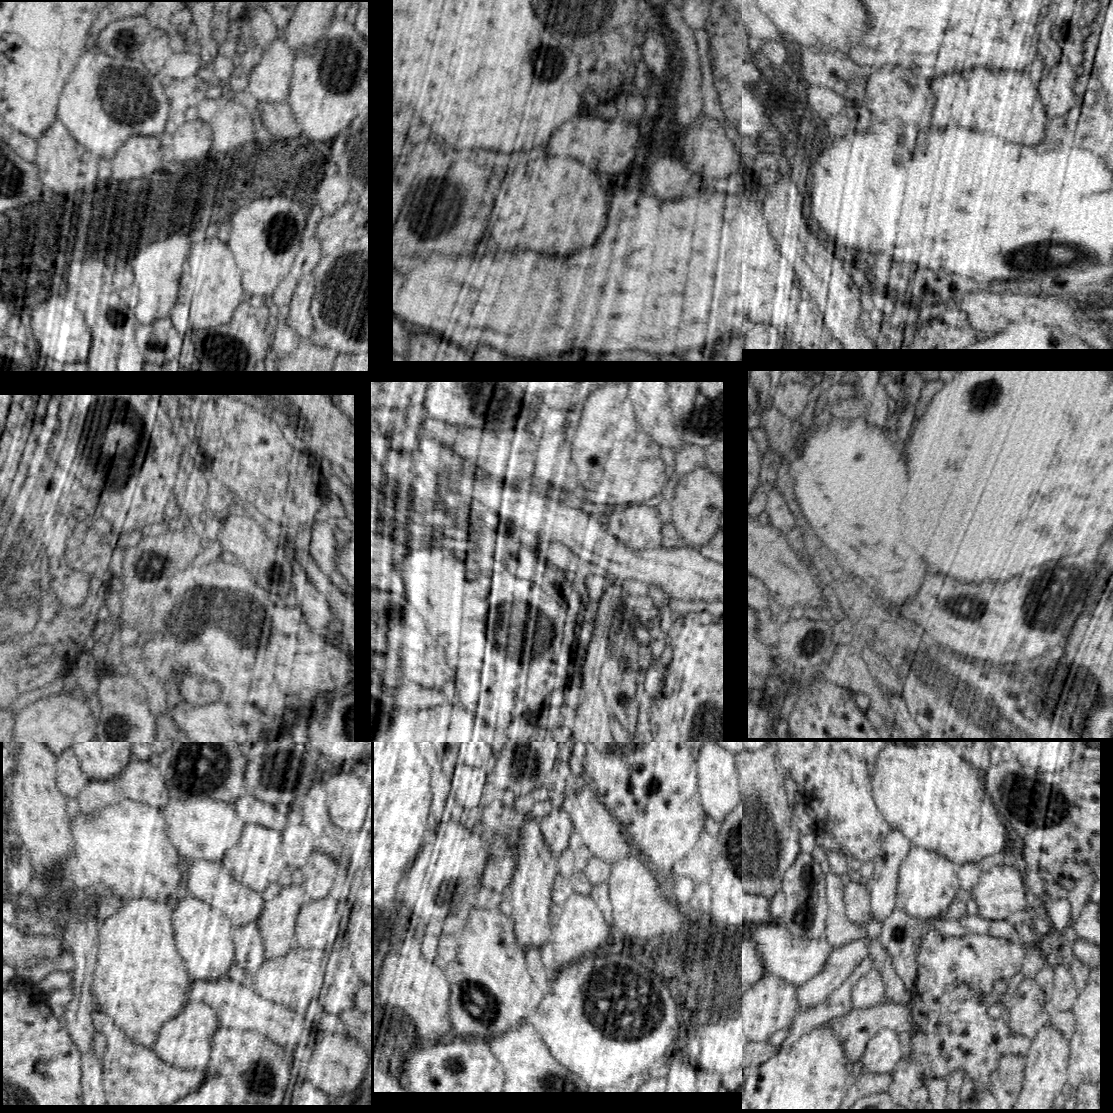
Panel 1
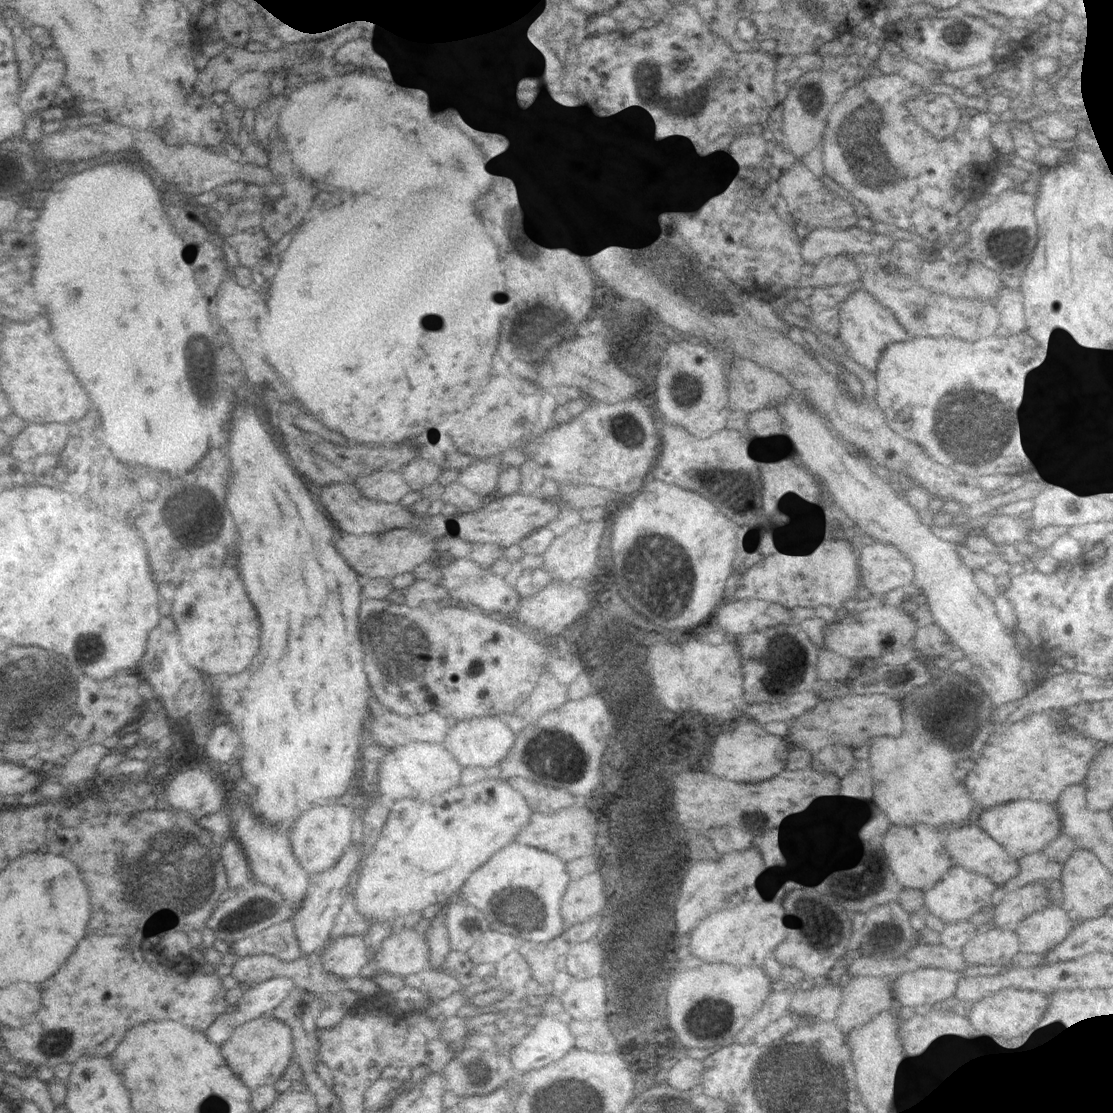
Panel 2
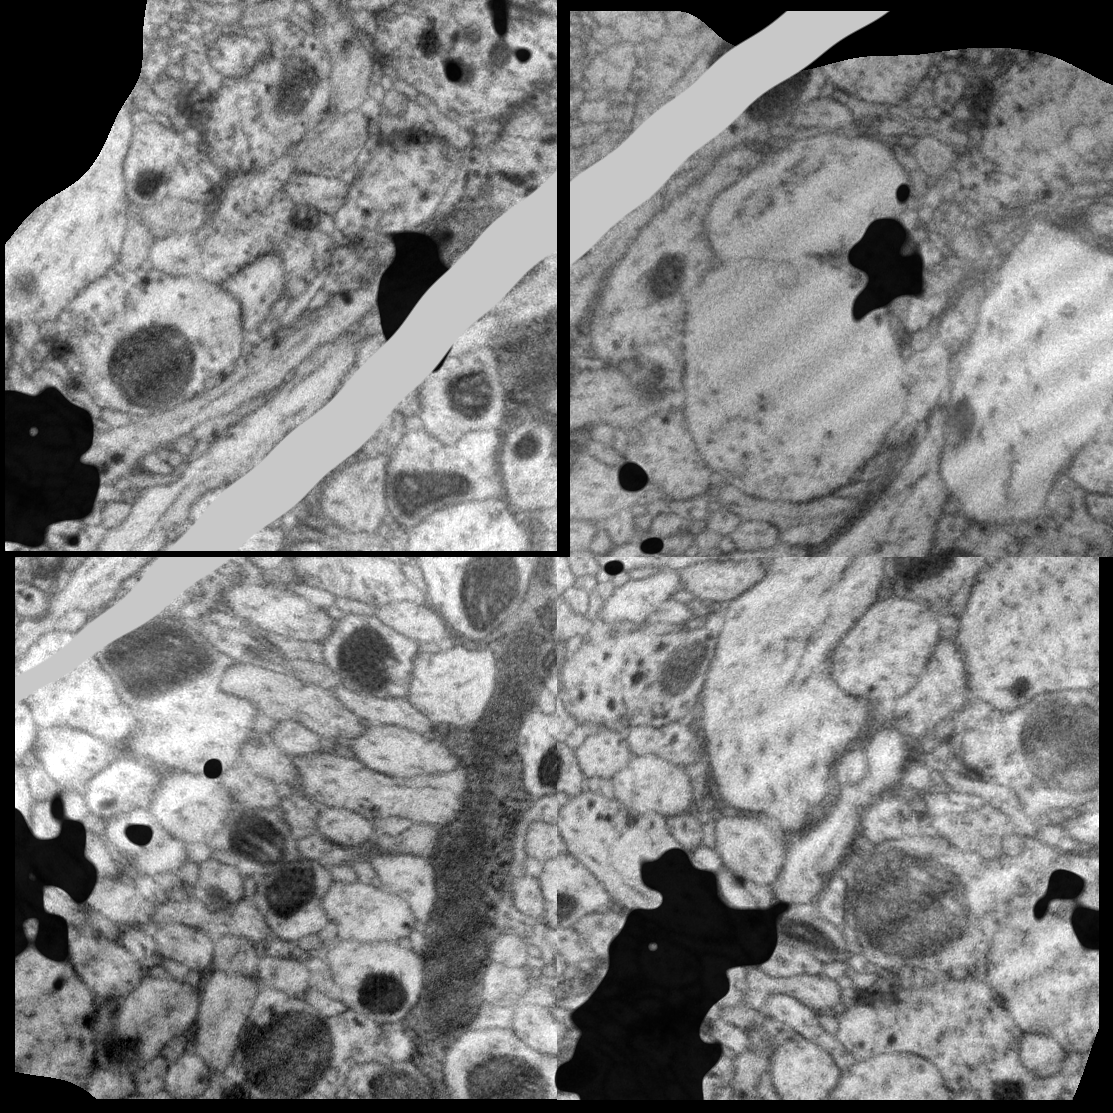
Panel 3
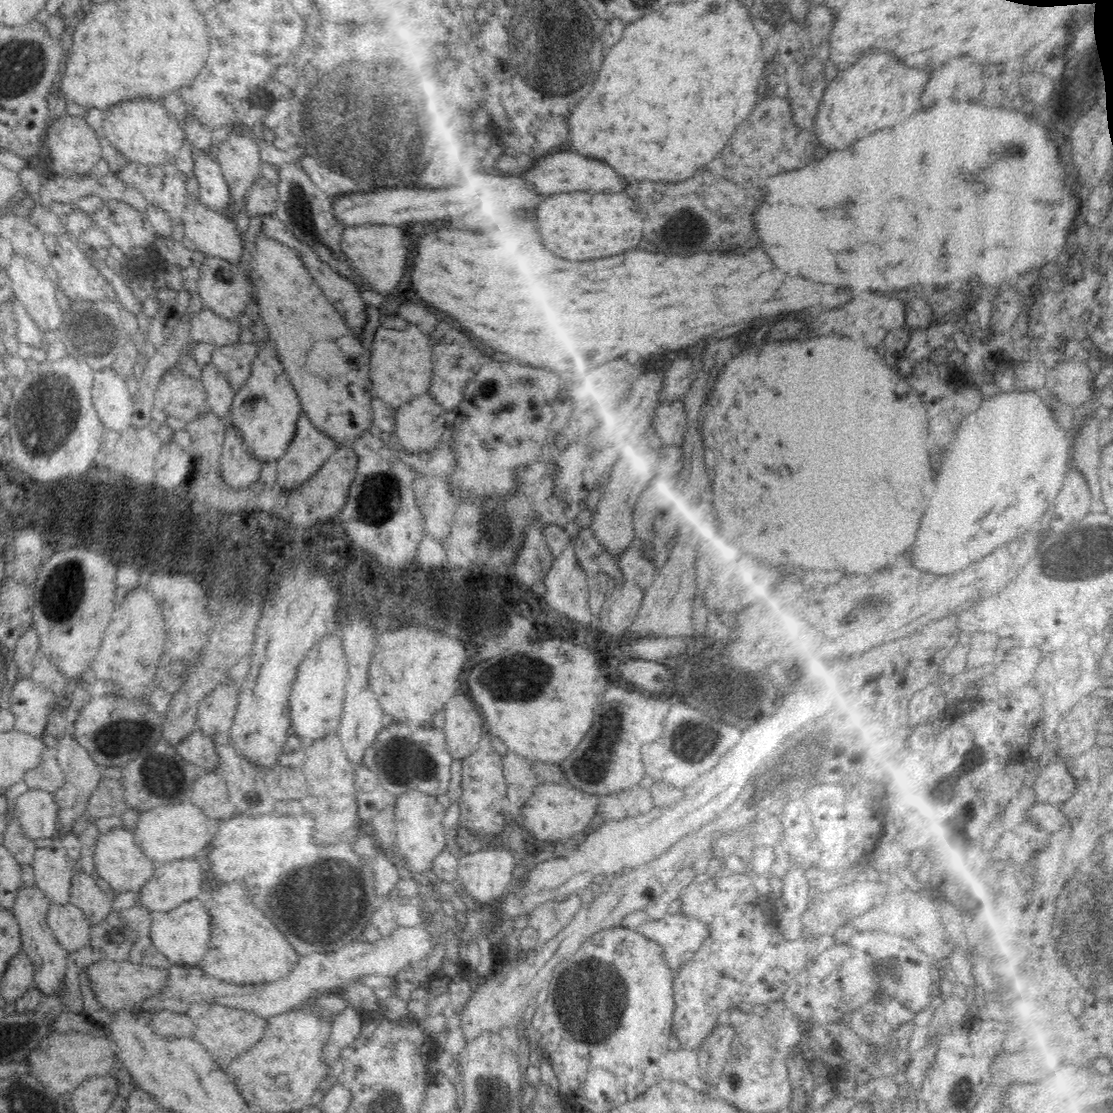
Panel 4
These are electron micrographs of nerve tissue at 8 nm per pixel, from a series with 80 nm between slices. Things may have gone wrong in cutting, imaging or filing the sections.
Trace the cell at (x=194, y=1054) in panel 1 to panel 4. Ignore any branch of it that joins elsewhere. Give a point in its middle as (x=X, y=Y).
(x=226, y=1032)

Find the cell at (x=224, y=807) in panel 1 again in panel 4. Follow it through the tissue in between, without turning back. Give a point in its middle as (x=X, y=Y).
(x=169, y=833)

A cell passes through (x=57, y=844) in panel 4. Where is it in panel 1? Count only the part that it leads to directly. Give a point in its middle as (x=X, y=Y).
(x=319, y=872)

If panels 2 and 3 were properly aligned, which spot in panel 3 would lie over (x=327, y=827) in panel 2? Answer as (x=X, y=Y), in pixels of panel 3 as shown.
(x=735, y=845)

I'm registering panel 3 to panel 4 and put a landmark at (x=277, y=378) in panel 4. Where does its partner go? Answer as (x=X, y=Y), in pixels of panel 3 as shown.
(x=598, y=890)

